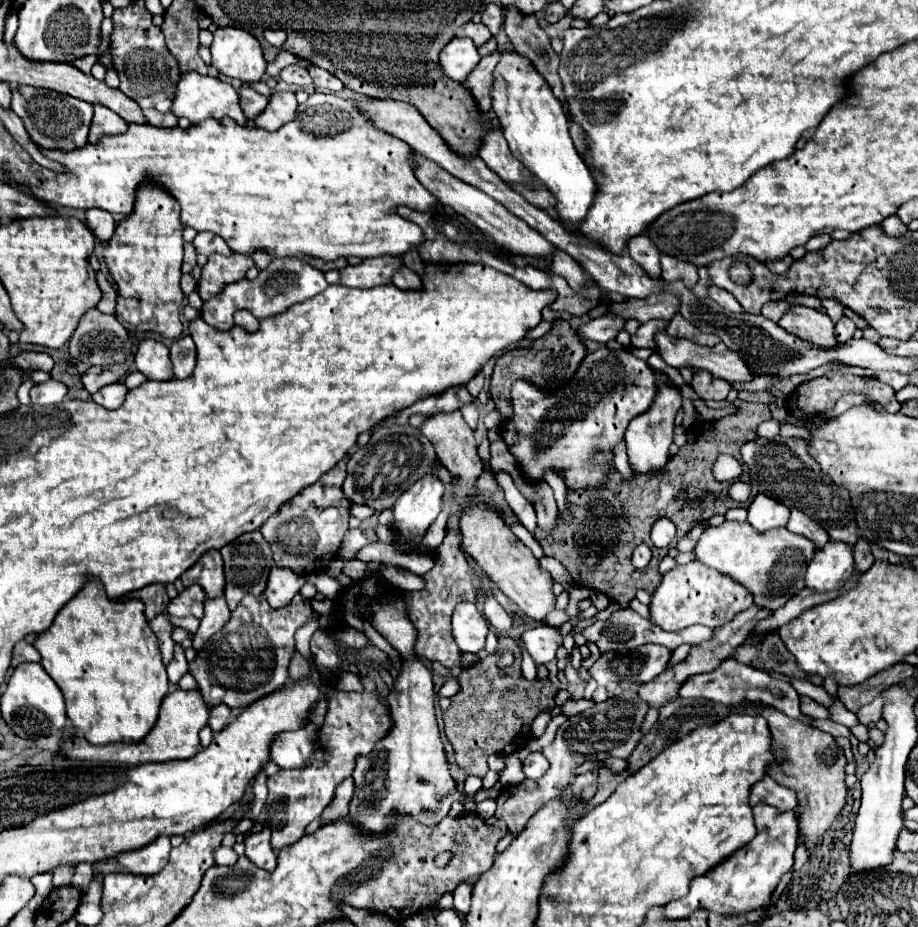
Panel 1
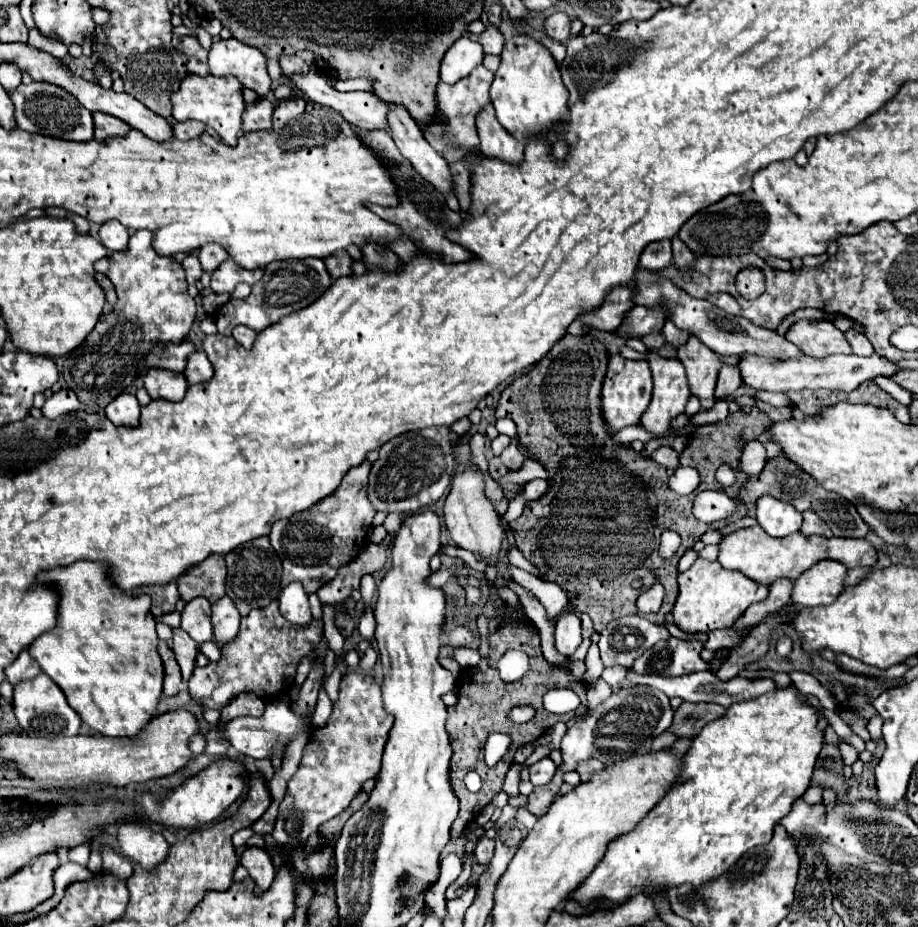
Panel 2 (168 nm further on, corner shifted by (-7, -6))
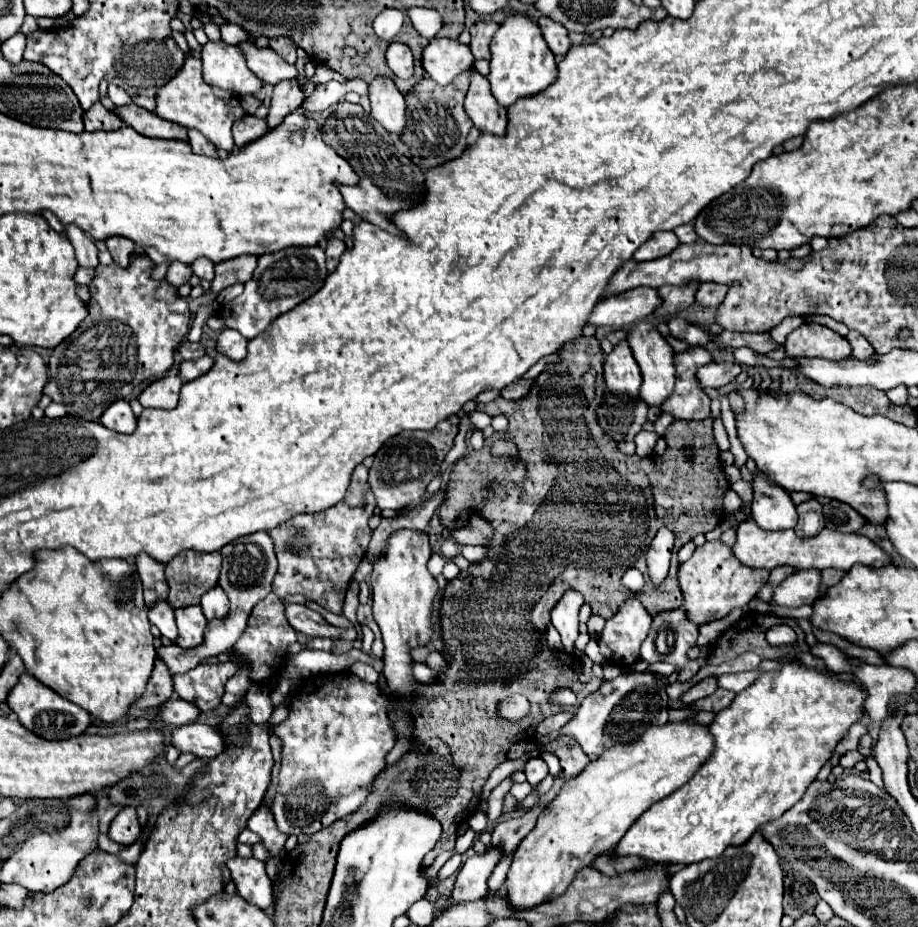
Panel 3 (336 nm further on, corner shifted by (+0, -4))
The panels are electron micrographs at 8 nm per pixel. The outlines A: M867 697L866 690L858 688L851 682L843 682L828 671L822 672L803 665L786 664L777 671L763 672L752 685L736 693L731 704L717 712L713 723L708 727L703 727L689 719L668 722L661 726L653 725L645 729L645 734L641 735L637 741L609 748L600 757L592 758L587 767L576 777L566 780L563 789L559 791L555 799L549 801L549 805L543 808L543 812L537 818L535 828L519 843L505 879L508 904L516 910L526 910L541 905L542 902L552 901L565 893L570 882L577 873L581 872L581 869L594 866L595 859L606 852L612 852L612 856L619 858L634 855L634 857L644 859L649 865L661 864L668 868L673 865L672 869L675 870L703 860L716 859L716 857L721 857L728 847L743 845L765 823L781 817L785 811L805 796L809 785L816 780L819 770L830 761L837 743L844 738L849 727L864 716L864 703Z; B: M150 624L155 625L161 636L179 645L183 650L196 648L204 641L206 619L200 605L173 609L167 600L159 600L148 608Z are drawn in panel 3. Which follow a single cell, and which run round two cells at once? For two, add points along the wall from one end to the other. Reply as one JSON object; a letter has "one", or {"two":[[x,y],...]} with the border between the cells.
{"A":{"two":[[708,727],[713,748],[707,758],[688,780],[657,800],[624,833],[612,851]]},"B":{"two":[[174,610],[173,616],[177,628],[177,636],[173,642]]}}

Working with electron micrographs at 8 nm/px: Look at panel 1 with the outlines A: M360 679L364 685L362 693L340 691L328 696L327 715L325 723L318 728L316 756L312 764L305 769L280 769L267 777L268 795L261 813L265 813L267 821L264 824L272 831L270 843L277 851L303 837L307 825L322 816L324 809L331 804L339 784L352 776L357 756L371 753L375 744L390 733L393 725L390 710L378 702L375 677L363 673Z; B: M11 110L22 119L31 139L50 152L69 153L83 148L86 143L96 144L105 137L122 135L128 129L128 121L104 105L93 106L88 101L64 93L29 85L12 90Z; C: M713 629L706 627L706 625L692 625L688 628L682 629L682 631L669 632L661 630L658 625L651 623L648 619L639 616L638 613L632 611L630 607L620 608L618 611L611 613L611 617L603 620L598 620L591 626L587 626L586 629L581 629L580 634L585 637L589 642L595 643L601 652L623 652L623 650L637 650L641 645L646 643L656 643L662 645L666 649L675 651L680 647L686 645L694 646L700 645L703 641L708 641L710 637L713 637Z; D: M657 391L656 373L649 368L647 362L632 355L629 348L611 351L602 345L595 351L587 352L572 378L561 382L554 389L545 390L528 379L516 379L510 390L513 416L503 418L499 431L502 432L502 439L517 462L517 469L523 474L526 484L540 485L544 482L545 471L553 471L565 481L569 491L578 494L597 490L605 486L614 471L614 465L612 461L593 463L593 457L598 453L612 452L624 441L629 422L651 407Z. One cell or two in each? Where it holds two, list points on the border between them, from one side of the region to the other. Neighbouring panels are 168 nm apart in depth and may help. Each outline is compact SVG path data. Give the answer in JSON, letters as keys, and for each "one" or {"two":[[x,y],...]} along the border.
{"A":"one","B":{"two":[[94,106],[87,133],[88,142]]},"C":"one","D":"one"}

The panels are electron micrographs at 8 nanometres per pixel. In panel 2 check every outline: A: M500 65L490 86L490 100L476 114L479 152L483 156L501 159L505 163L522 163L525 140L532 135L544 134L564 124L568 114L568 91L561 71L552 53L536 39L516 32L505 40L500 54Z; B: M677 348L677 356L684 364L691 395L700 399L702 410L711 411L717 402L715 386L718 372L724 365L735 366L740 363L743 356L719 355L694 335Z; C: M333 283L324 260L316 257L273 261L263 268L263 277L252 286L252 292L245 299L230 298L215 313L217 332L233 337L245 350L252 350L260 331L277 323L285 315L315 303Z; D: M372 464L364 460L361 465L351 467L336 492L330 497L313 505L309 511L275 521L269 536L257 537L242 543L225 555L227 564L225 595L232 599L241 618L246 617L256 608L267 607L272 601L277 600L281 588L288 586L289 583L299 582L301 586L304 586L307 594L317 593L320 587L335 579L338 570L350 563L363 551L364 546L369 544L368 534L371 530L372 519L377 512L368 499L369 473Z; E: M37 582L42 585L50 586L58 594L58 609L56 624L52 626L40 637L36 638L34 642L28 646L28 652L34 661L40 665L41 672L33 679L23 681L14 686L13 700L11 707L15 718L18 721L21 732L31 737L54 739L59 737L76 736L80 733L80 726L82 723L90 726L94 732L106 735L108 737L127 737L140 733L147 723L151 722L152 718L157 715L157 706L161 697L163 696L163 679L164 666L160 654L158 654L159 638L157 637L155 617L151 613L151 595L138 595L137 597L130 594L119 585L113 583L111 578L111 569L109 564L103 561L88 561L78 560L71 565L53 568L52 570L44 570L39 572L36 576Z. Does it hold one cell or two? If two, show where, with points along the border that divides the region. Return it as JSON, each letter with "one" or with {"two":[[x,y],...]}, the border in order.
{"A":{"two":[[491,102],[497,120],[511,134],[524,142]]},"B":"one","C":{"two":[[257,333],[244,324],[239,324],[230,333],[231,335]]},"D":{"two":[[269,536],[269,543],[275,550],[282,567],[281,587]]},"E":{"two":[[41,672],[46,674],[57,685],[69,706],[83,722]]}}

